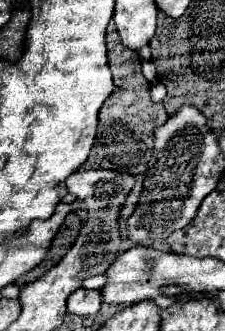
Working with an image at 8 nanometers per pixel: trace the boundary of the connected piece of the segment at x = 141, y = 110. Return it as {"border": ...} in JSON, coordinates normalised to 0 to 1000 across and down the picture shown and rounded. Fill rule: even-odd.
{"border":[[[520,94],[476,100],[476,148],[484,148],[484,196],[511,245],[511,275],[458,311],[440,335],[440,378],[422,438],[404,450],[396,480],[360,498],[360,511],[520,511],[591,529],[644,523],[653,492],[680,462],[680,402],[689,384],[716,384],[751,347],[724,317],[698,317],[662,293],[662,245],[627,221],[627,184],[600,154],[556,148],[529,124]]]}

